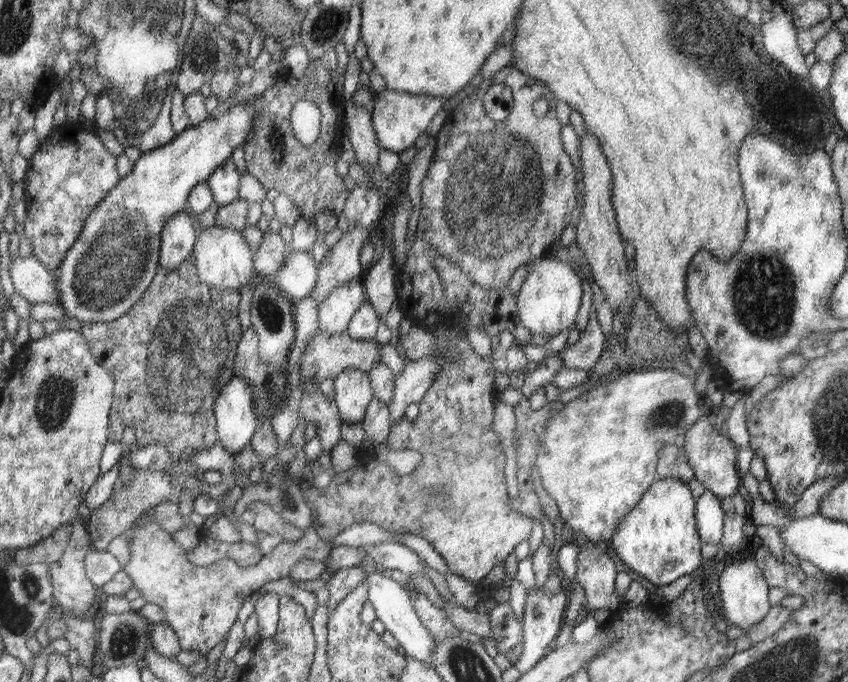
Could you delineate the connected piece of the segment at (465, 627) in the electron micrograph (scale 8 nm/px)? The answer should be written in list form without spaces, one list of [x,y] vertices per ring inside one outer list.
[[[453,600],[446,602],[446,616],[465,633],[476,634],[482,638],[492,636],[492,625],[489,621],[489,615],[478,613],[478,611],[469,611],[456,604]]]

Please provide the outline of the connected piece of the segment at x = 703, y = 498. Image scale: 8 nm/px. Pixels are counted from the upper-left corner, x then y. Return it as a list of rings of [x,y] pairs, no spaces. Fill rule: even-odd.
[[[705,490],[697,500],[697,527],[701,533],[702,542],[720,545],[724,536],[725,511],[720,505],[721,499],[713,491]]]

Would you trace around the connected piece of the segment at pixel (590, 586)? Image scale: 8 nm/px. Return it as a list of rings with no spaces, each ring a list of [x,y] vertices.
[[[586,544],[579,549],[575,579],[585,592],[590,611],[618,608],[618,596],[614,590],[616,566],[612,557],[606,556],[606,549],[601,545]]]

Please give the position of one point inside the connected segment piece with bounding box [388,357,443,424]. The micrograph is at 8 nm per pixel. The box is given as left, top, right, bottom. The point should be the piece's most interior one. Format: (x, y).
(411, 385)

